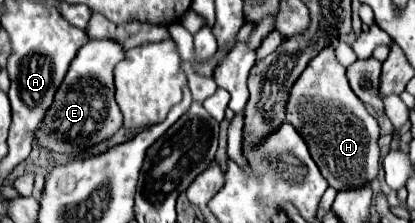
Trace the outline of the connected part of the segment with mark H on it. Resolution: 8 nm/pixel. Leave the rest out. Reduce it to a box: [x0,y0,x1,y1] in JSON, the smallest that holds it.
[288,44,380,190]

